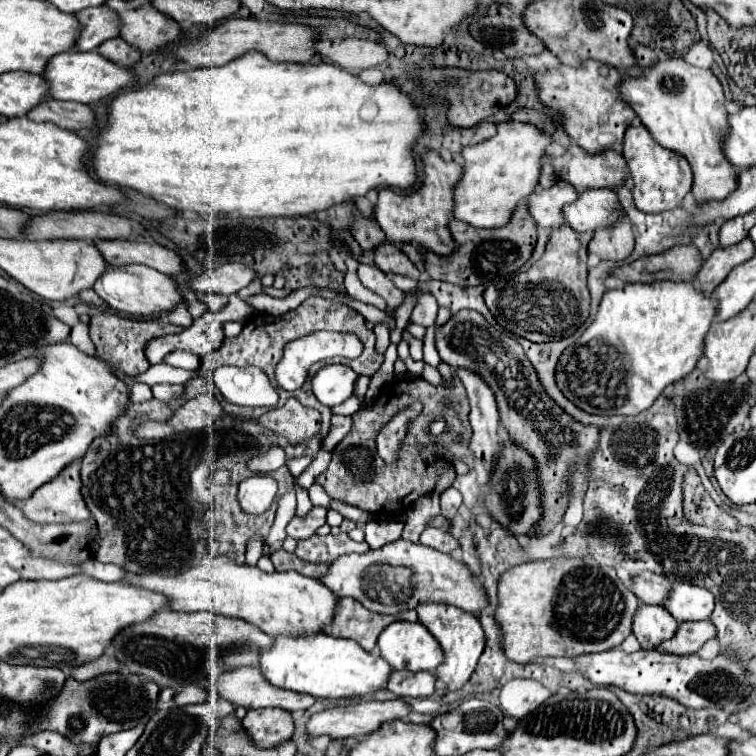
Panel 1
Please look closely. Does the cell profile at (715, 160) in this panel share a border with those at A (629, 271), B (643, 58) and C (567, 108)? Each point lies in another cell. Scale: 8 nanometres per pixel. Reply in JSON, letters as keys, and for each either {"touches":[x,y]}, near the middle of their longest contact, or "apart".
{"A":"apart","B":{"touches":[654,62]},"C":{"touches":[625,100]}}

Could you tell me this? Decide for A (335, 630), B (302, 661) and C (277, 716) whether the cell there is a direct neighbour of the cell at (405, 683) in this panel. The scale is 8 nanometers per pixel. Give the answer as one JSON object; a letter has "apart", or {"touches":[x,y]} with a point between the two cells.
{"A":"apart","B":{"touches":[388,678]},"C":"apart"}

